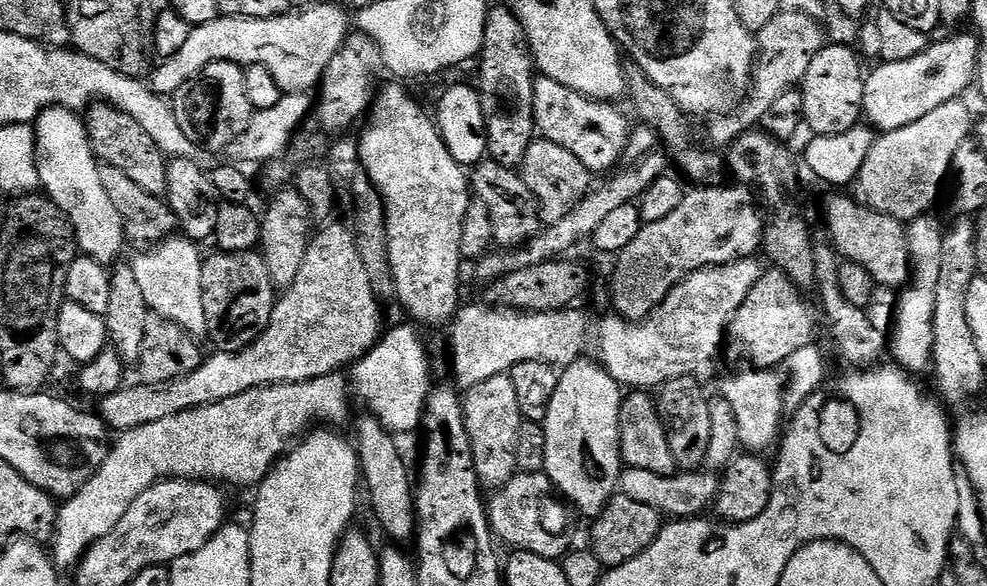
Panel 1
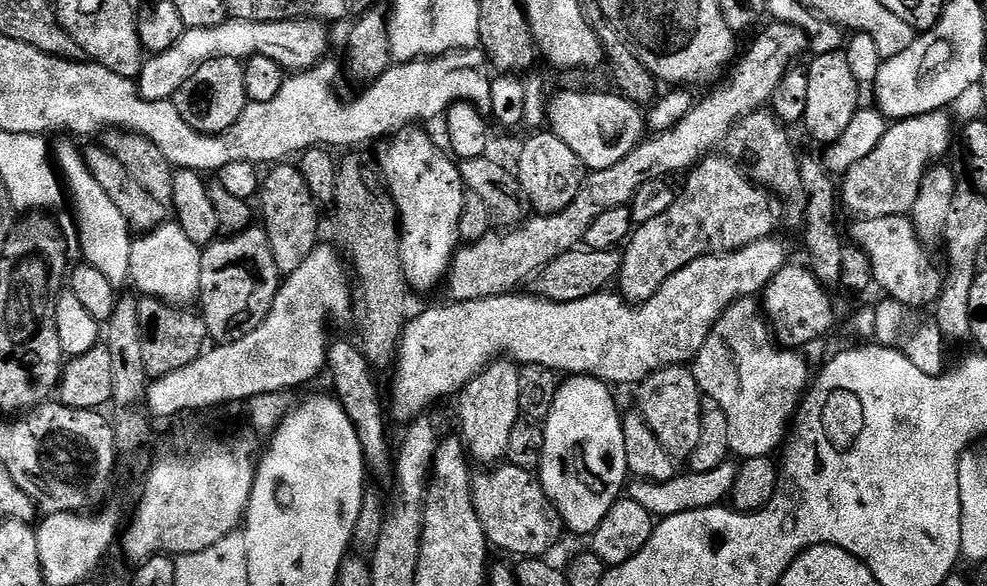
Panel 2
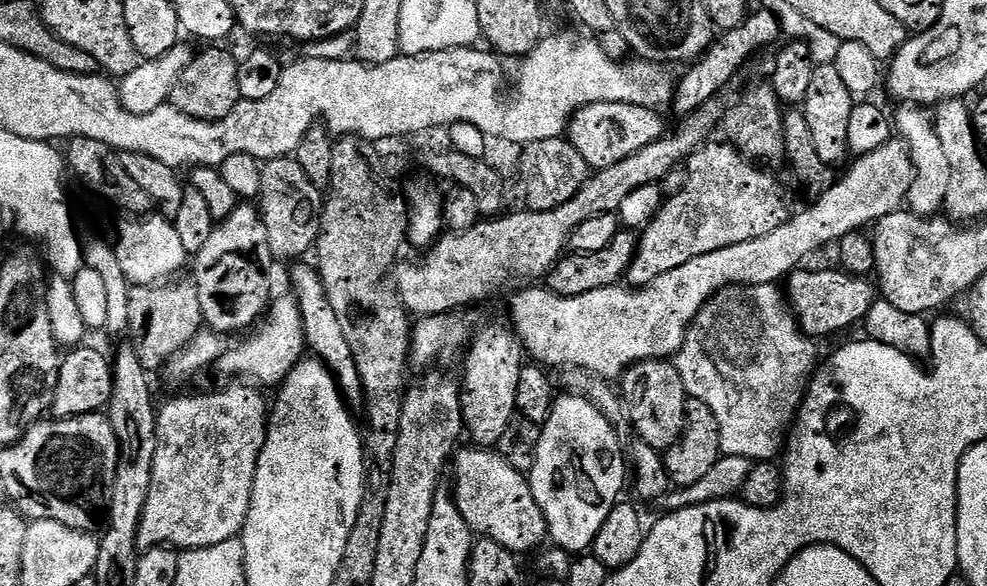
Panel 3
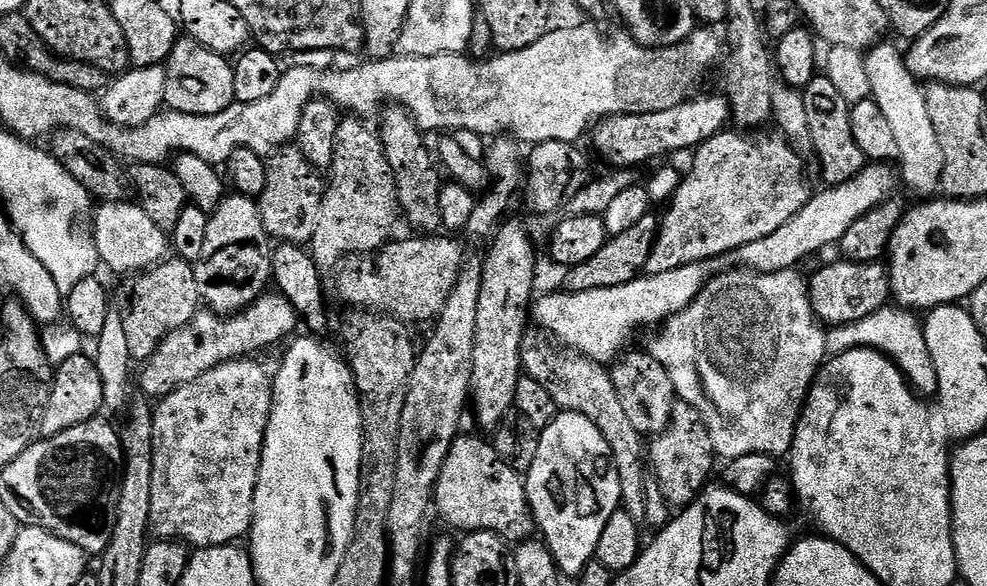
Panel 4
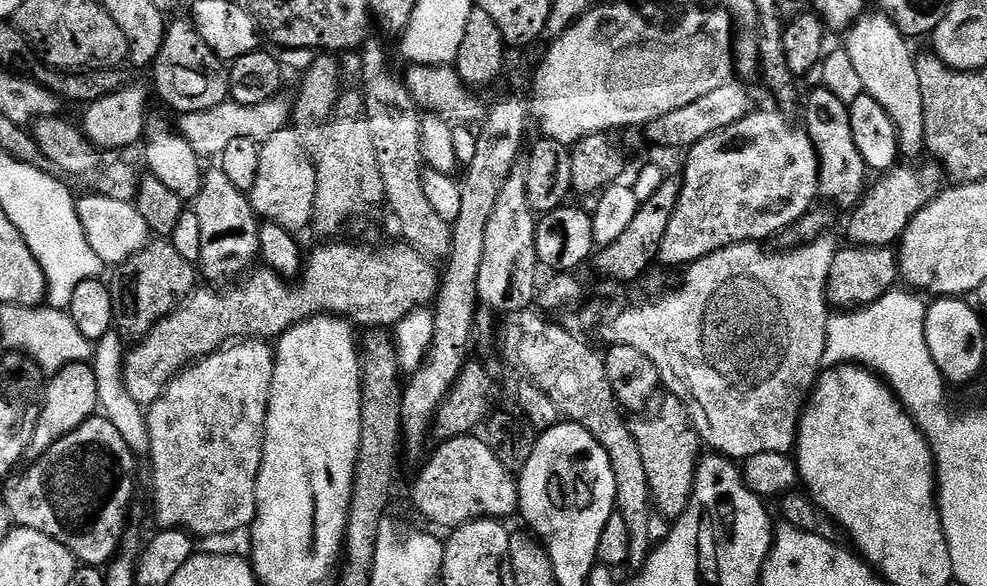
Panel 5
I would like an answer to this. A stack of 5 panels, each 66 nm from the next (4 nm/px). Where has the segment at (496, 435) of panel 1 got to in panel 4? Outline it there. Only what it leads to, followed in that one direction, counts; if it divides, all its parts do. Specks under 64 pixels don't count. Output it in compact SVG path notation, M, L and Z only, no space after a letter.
M505 219L495 229L491 237L492 249L484 256L482 270L482 294L478 294L478 326L474 326L474 362L472 363L472 387L470 389L470 412L488 431L495 433L496 428L513 411L516 391L522 375L520 350L524 345L524 333L530 324L530 309L534 303L532 283L536 280L536 252L529 229L516 220Z

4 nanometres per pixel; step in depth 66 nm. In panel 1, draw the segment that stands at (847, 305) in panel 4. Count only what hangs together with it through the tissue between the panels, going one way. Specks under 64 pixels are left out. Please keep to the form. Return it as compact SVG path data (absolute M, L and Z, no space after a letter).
M769 267L762 274L762 278L758 278L758 282L754 282L750 294L746 294L746 300L742 302L742 306L738 306L738 310L732 315L732 320L726 329L726 336L730 344L732 340L733 346L752 363L749 365L753 369L779 369L787 363L792 354L813 343L812 335L816 332L816 316L812 313L811 306L804 301L804 296L805 293L797 288L794 282L790 282L790 278L786 278L786 274L782 274L782 270L774 267Z

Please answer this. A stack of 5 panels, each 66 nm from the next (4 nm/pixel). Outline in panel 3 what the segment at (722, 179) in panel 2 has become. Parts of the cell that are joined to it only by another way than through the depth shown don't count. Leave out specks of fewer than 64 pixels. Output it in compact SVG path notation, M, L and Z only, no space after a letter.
M705 143L688 157L688 177L680 192L669 200L667 197L655 218L639 233L634 262L630 262L626 277L631 287L645 288L654 278L662 278L662 274L683 266L690 258L702 258L702 254L714 254L714 250L762 238L762 234L778 230L788 220L788 192L780 185L779 178L745 160L731 144L712 143Z

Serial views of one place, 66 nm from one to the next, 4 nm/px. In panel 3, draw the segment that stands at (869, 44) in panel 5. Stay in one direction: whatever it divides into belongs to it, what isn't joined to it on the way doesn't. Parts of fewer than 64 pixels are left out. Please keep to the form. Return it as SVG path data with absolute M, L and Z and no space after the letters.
M901 105L894 114L894 128L908 150L912 160L912 181L910 194L906 201L907 211L915 216L932 218L943 209L946 202L946 190L950 182L950 165L938 139L935 121L919 105Z

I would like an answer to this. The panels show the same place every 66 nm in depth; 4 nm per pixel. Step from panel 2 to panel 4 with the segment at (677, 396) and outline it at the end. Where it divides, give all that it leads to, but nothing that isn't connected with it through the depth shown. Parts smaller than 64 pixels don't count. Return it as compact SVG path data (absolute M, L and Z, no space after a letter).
M649 351L623 353L609 369L618 402L625 408L634 430L640 435L651 438L660 435L669 426L673 406L678 397L666 368Z

